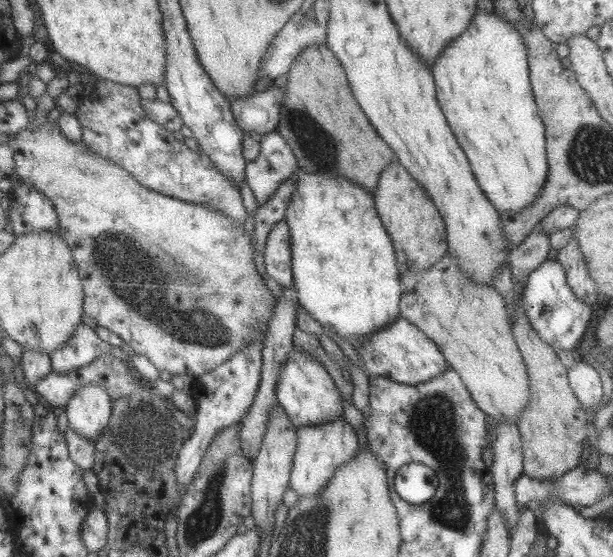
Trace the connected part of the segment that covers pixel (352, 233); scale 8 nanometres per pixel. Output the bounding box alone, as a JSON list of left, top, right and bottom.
[284,167,401,343]

